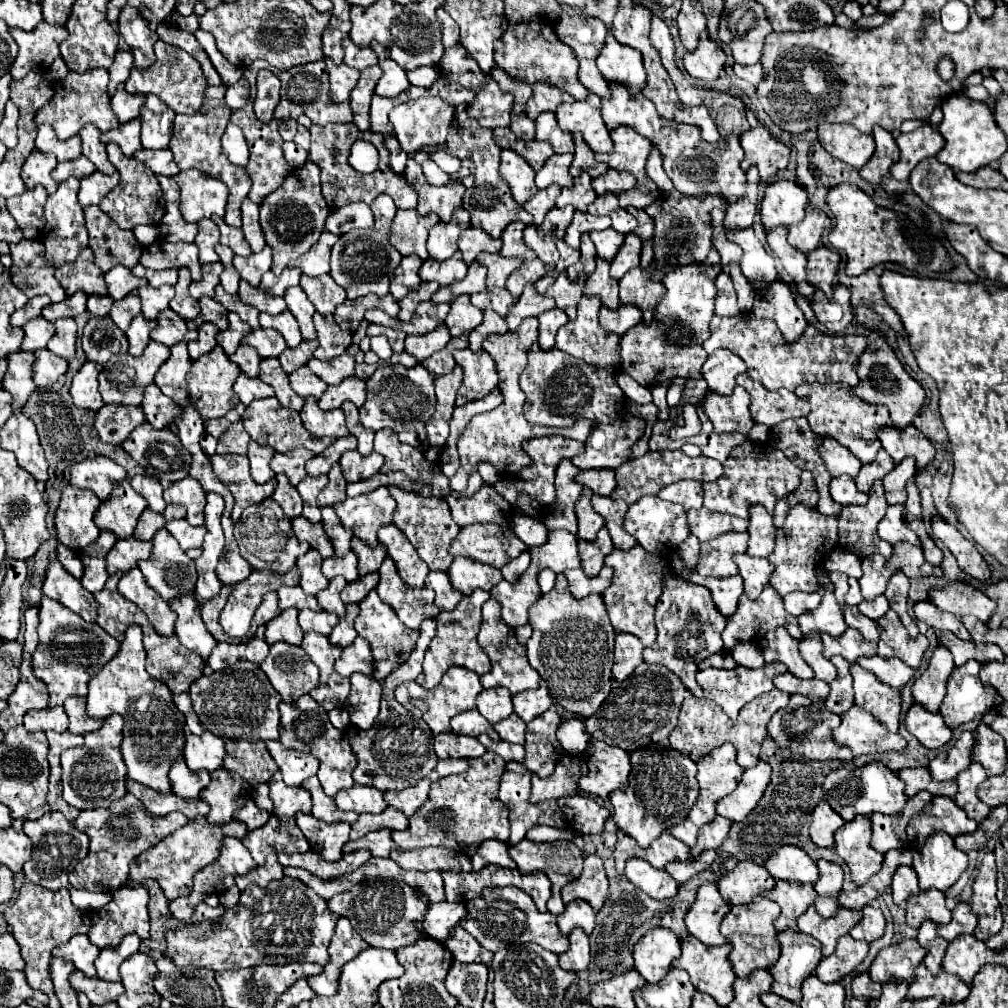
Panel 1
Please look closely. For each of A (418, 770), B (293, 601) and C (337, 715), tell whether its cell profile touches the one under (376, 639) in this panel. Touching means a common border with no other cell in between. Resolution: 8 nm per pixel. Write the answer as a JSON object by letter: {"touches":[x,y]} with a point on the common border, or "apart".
{"A":{"touches":[407,657]},"B":"apart","C":"apart"}

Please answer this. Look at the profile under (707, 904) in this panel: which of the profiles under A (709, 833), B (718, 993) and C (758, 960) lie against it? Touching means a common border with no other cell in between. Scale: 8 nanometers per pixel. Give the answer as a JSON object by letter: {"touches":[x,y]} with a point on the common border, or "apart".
{"A":"apart","B":{"touches":[704,943]},"C":{"touches":[720,926]}}

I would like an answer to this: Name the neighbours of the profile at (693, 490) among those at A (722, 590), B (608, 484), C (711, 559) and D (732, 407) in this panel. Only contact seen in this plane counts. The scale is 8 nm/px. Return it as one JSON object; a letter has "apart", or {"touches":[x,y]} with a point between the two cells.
{"A":"apart","B":"apart","C":"apart","D":"apart"}

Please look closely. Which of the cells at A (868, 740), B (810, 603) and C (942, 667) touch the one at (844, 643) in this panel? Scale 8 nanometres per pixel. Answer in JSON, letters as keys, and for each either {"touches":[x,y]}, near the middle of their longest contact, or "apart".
{"A":"apart","B":"apart","C":"apart"}

